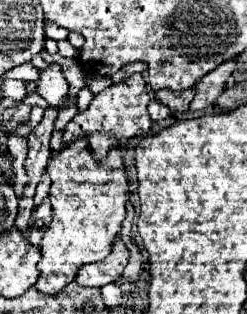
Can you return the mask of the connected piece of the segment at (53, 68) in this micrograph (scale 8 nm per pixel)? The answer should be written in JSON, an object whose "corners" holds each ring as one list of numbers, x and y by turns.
{"corners":[[50,64,48,68,40,70,40,78,36,80,36,92,54,108,64,100,68,92,68,82,58,64]]}

